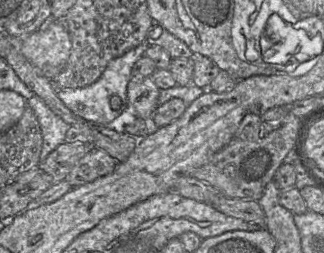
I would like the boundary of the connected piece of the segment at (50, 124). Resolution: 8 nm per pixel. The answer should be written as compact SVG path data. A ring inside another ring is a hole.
M37 96L29 98L27 104L33 110L40 125L43 139L40 161L43 161L53 150L65 143L71 125L57 116Z

